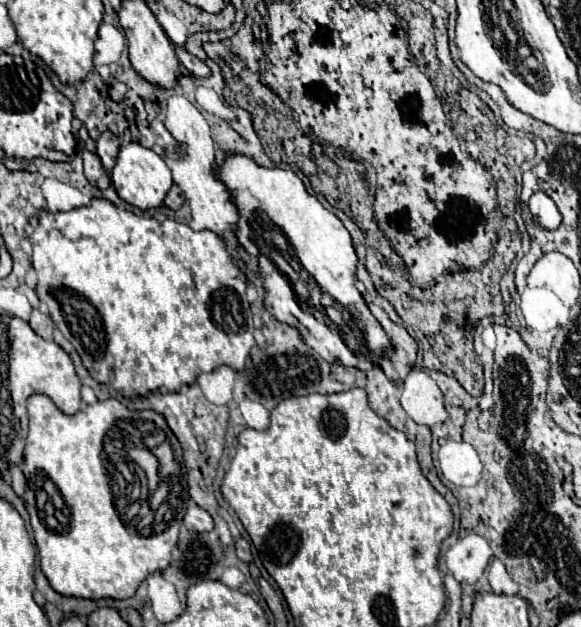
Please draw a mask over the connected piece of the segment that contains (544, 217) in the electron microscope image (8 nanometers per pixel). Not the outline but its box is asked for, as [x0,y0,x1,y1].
[530,191,562,229]

